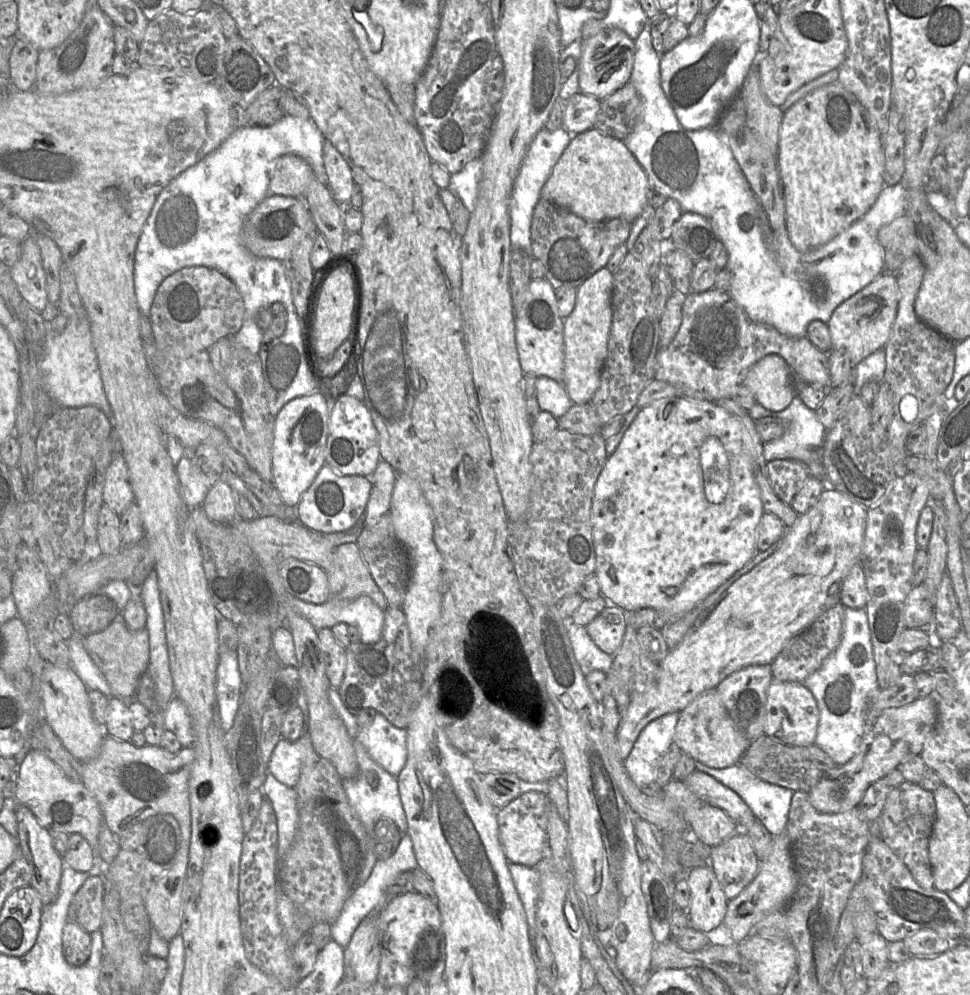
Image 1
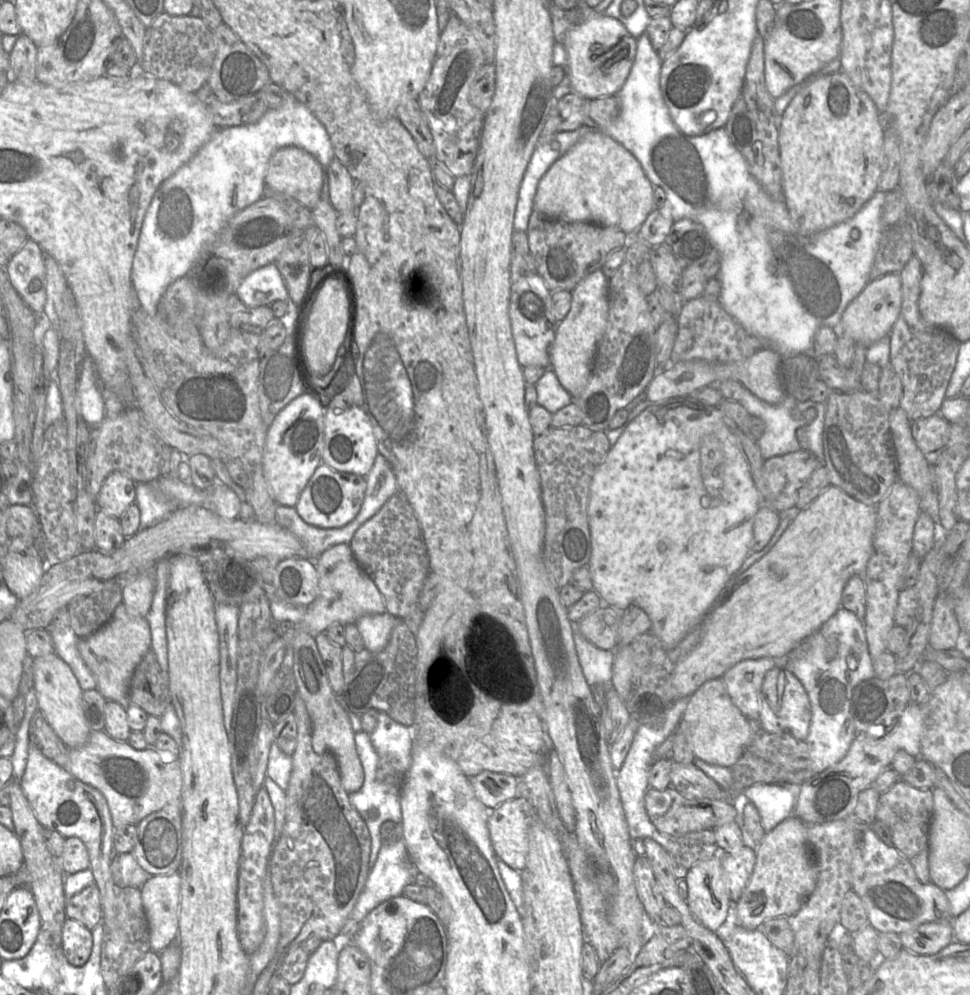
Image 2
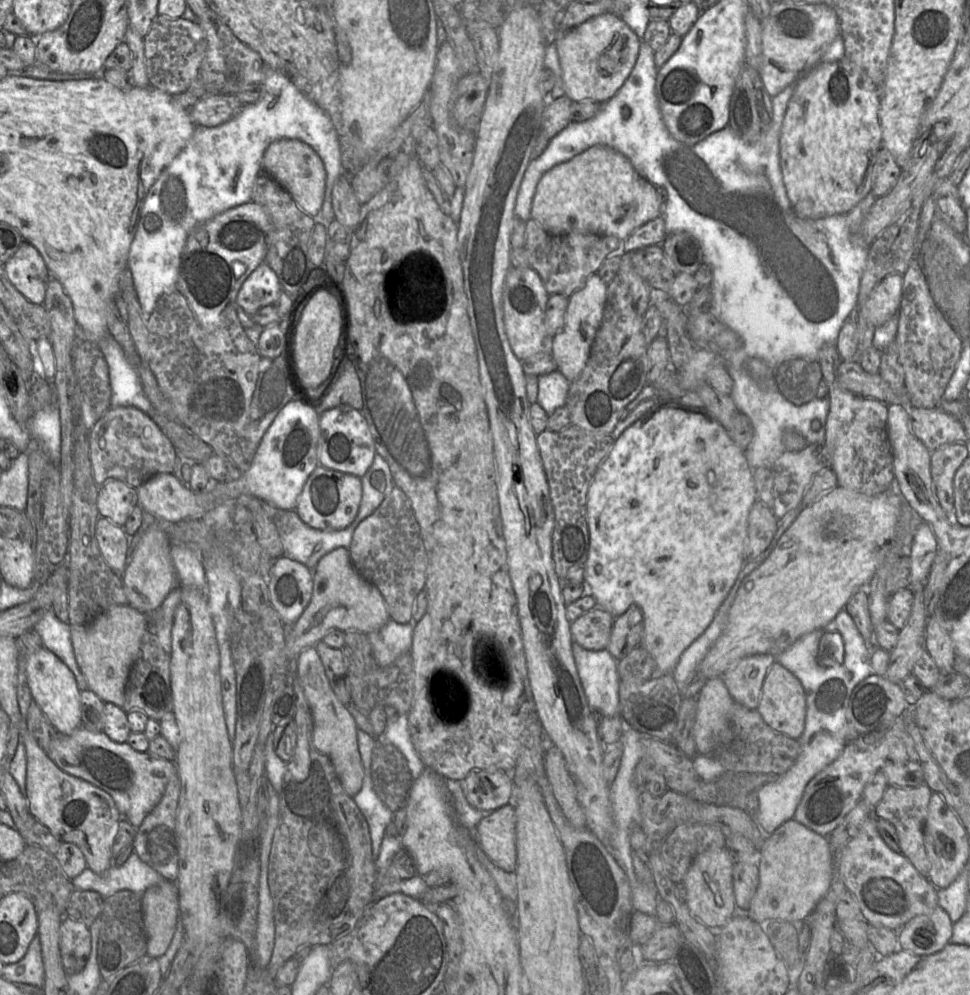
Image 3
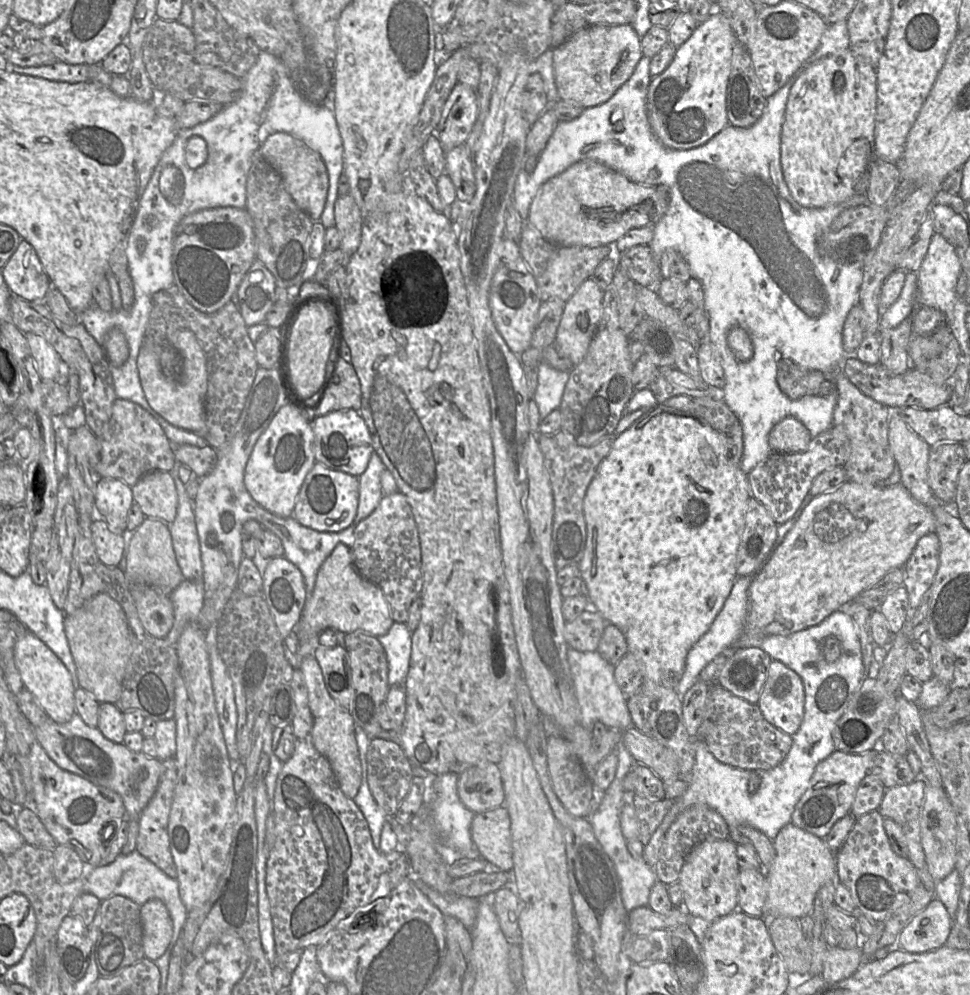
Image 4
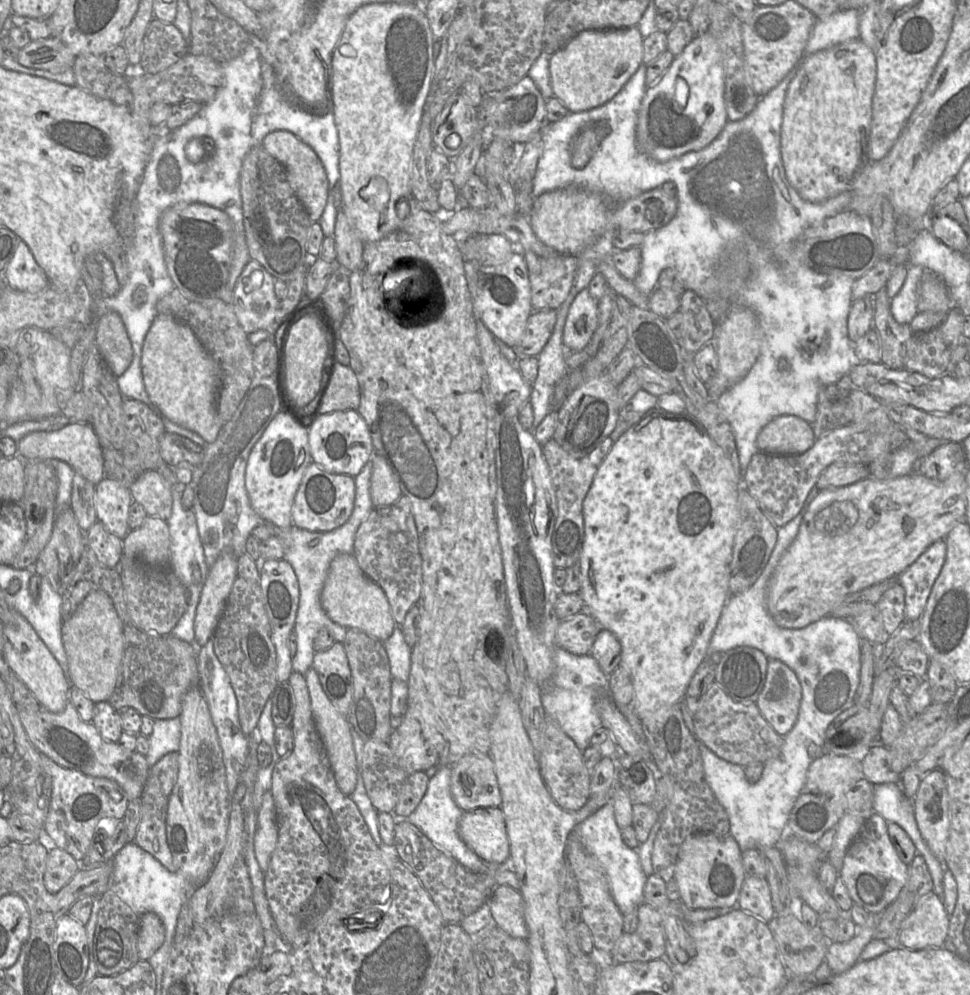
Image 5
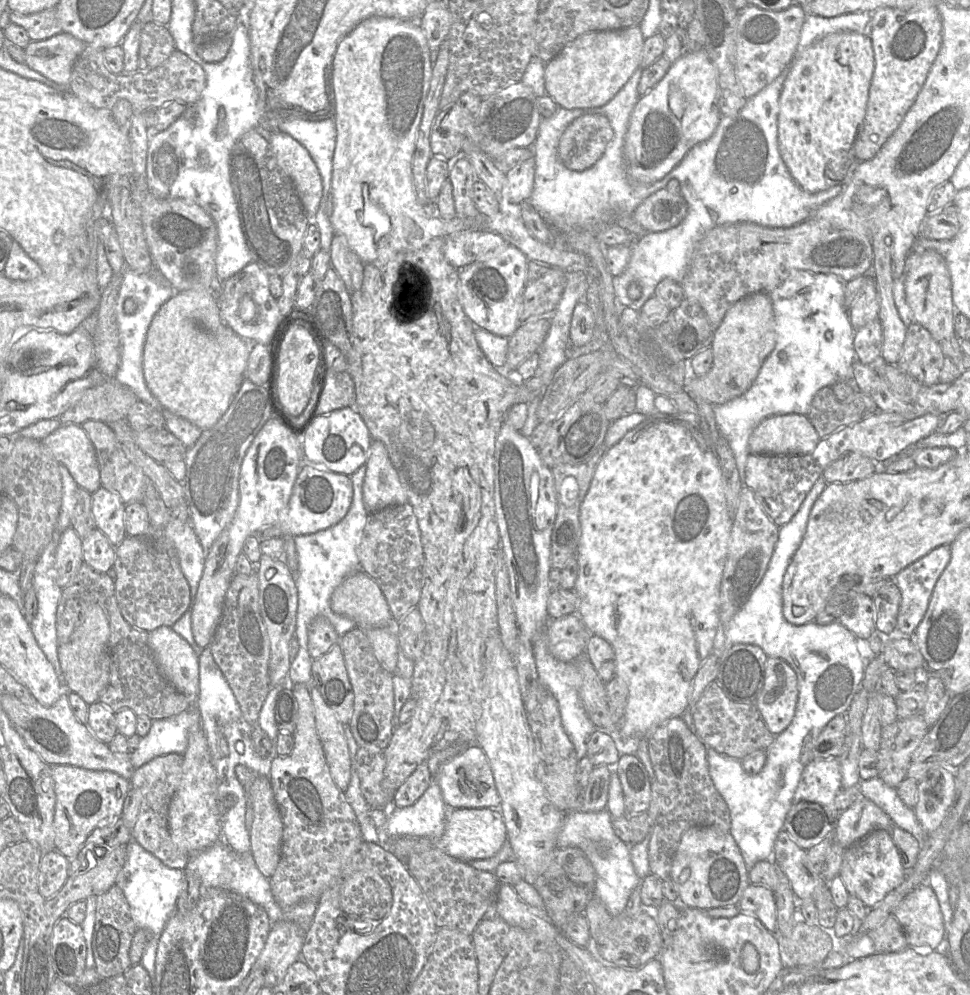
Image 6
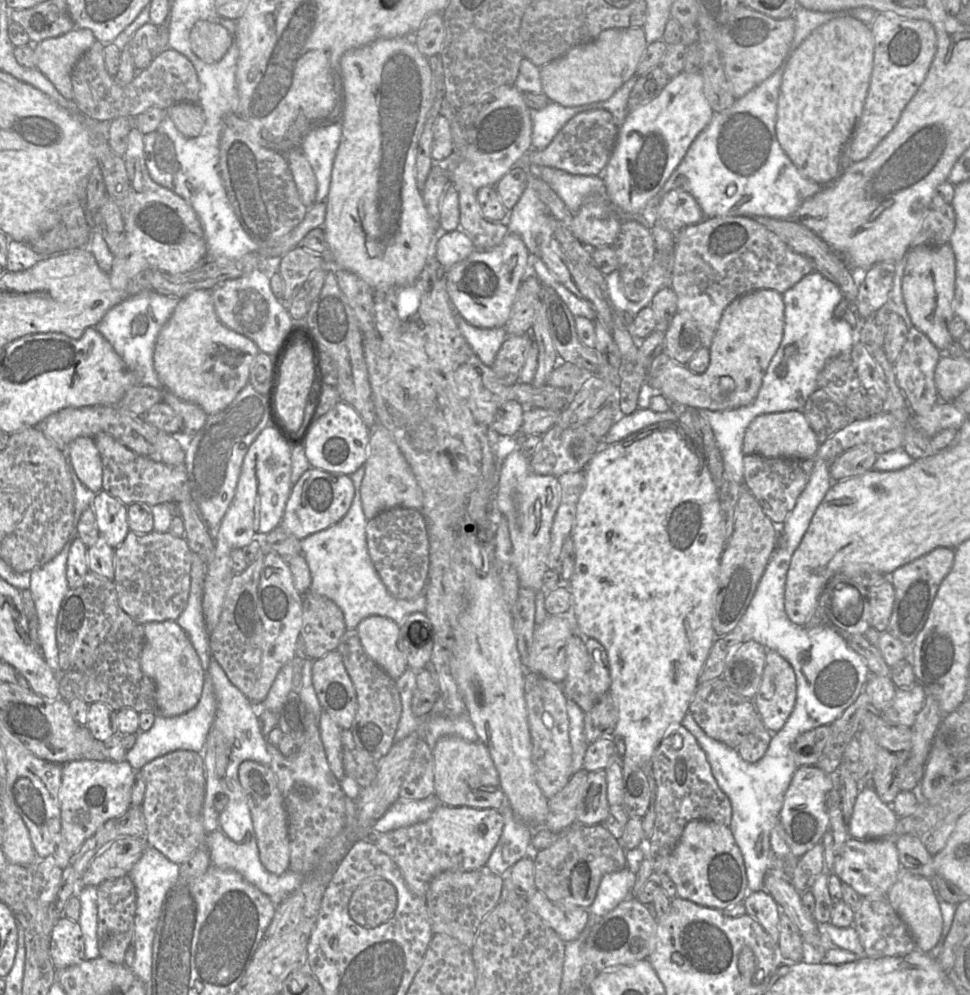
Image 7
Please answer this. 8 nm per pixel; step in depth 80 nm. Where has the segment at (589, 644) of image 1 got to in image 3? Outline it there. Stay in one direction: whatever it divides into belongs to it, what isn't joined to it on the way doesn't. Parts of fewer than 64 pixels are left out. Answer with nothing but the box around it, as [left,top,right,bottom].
[572,642,619,717]

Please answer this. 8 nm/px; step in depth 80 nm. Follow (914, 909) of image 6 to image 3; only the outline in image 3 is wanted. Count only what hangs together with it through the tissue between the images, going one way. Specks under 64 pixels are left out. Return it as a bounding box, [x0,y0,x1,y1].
[898,906,953,955]

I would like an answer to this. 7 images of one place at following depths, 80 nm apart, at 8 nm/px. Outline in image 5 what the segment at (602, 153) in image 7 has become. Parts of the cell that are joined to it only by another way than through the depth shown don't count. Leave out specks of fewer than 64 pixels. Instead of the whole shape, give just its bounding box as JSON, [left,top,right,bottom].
[571,121,610,169]

